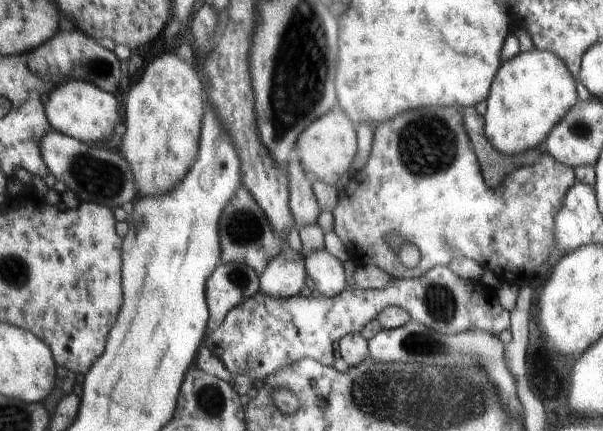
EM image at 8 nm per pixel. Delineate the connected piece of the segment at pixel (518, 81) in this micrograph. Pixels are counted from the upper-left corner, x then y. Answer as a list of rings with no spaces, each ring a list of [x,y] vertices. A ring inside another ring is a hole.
[[[520,52],[496,73],[484,118],[485,136],[501,154],[513,157],[533,147],[542,148],[558,122],[576,105],[576,78],[554,52]]]

